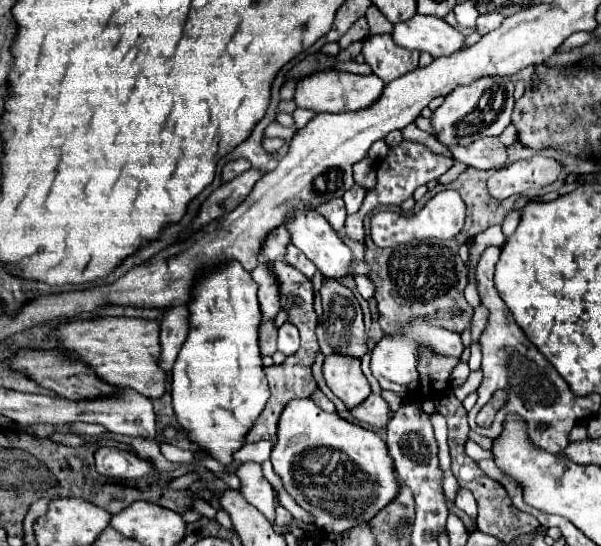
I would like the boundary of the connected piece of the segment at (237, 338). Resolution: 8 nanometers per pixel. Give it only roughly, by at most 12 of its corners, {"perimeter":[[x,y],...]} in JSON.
{"perimeter":[[200,277],[172,367],[186,437],[222,465],[270,397],[258,283]]}

